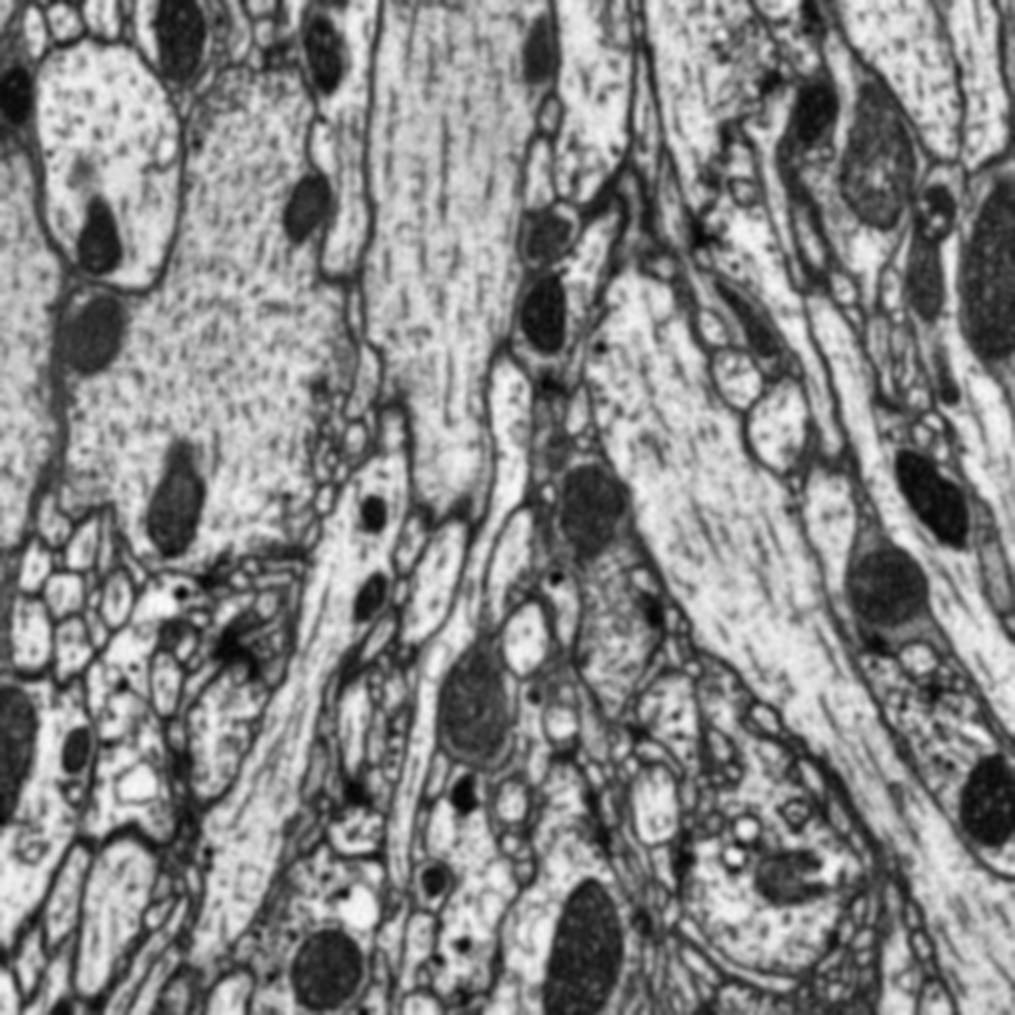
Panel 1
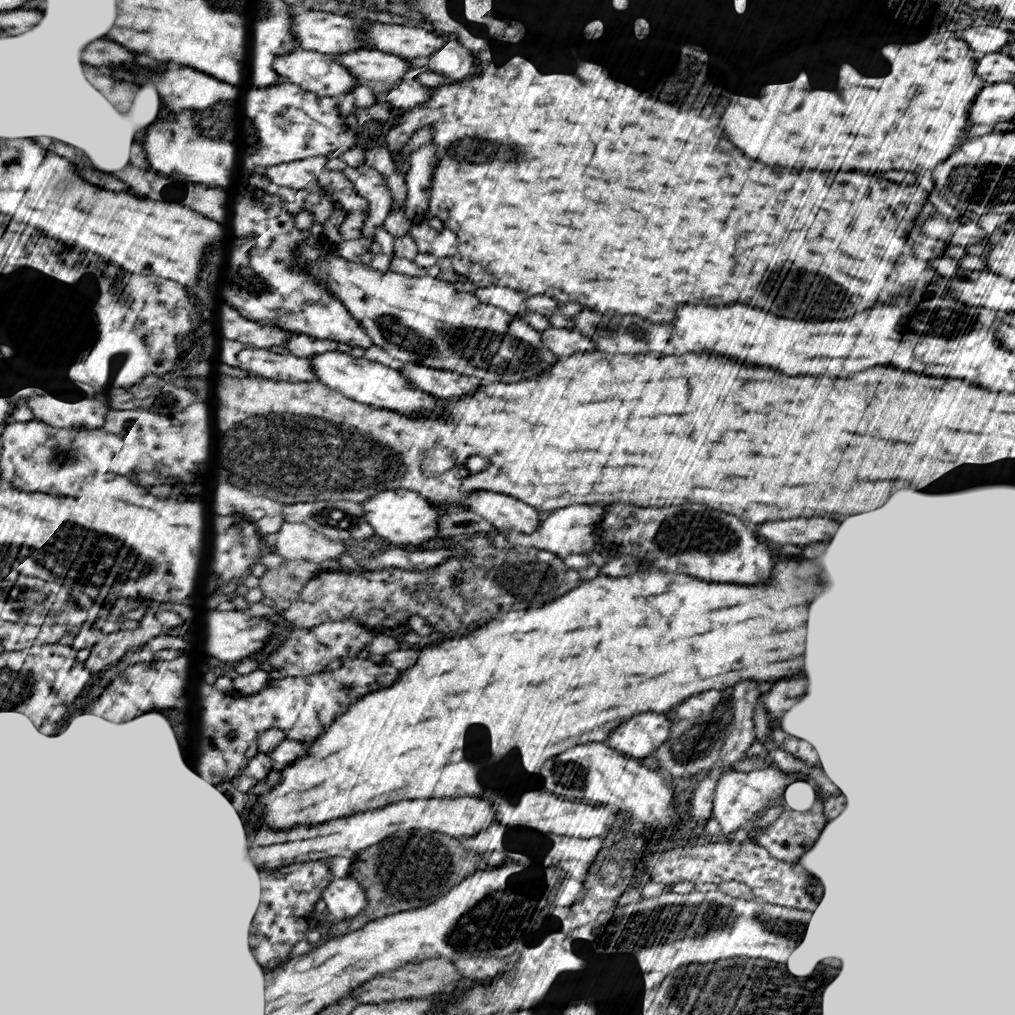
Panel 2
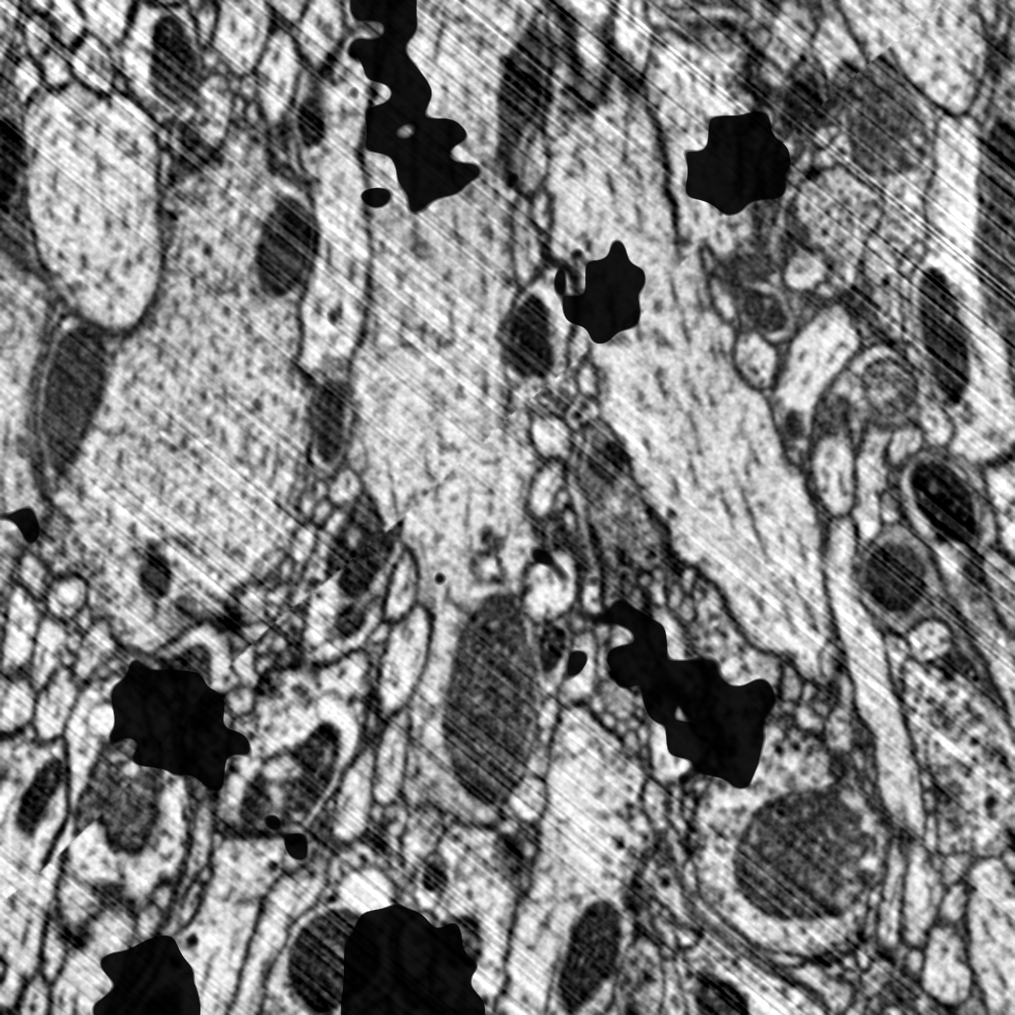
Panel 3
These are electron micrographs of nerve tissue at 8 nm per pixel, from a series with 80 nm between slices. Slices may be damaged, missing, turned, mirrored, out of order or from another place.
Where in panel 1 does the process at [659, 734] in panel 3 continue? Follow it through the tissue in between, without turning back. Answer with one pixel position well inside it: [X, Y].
[656, 814]

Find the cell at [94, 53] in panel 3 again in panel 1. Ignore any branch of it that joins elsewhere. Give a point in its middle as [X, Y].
[102, 10]

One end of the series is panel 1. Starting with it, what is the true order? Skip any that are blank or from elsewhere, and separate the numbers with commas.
1, 2, 3

